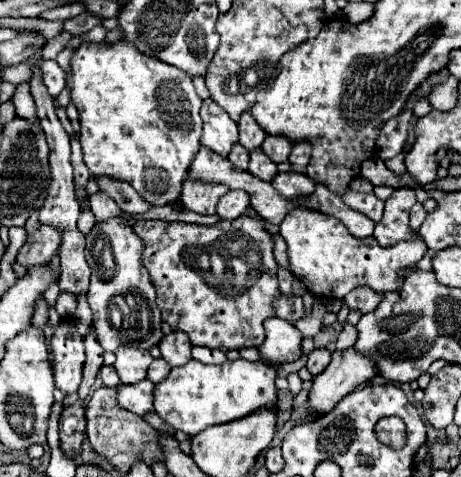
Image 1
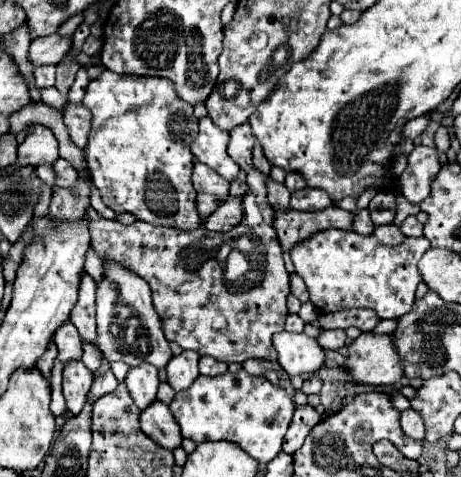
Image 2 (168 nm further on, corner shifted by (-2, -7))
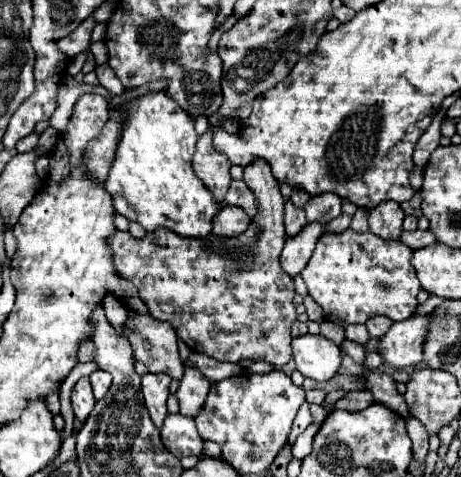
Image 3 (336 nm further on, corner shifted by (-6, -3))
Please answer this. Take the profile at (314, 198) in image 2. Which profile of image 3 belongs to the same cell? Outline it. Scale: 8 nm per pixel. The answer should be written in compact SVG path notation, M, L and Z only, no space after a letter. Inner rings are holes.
M316 195L316 197L310 197L304 211L306 211L308 223L324 225L342 213L340 207L342 207L342 199L338 199L338 195Z

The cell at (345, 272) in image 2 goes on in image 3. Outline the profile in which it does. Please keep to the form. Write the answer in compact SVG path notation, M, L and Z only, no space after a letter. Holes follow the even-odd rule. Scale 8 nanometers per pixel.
M346 229L340 235L326 233L318 239L318 245L308 261L308 265L302 271L302 279L306 281L310 297L324 309L324 315L328 321L340 325L346 329L348 325L354 323L366 323L370 317L384 315L392 321L402 321L408 319L416 313L416 295L420 291L420 283L416 273L410 267L410 255L414 251L406 247L400 241L384 241L372 231L366 233L356 233L352 229Z

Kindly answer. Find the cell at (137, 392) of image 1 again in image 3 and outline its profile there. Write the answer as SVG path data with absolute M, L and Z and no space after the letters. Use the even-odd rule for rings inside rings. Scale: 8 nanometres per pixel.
M168 415L166 423L162 427L162 443L166 449L176 455L178 459L196 455L206 457L204 453L204 439L196 431L196 423L192 419L186 419L184 415Z

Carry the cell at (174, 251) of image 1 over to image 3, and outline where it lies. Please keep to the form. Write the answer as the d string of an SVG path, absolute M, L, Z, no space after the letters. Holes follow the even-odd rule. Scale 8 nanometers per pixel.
M260 159L254 161L250 167L244 169L244 183L254 191L254 195L258 195L258 203L260 203L260 211L262 215L258 215L258 219L248 227L246 233L242 233L240 237L232 237L232 239L220 239L216 235L208 235L208 237L202 237L202 239L186 239L186 237L180 237L172 231L166 231L166 229L158 229L158 231L152 231L152 233L146 233L144 239L134 239L130 233L126 231L116 231L116 235L110 239L110 247L114 251L114 265L118 269L118 273L124 277L124 279L130 279L138 291L140 291L140 297L146 301L148 309L150 309L150 315L158 321L166 321L174 327L174 331L178 333L178 339L182 339L192 351L200 351L200 353L206 353L208 357L214 357L216 361L230 361L230 363L238 363L240 359L250 359L250 361L268 361L272 363L274 367L282 367L290 361L292 357L292 347L290 347L290 327L292 323L296 321L296 309L292 305L292 297L294 297L294 281L290 279L290 275L286 275L280 267L280 253L282 253L282 247L284 247L284 241L286 241L286 233L284 233L284 197L280 195L280 185L278 181L274 179L268 163L262 163Z

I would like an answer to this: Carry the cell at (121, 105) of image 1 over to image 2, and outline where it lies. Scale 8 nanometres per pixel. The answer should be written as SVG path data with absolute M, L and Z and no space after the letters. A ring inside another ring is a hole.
M106 69L100 77L88 83L82 105L92 113L88 143L82 151L88 163L90 179L94 179L94 185L100 189L102 201L116 213L130 211L136 219L152 225L166 223L178 229L200 227L202 219L196 213L196 191L190 179L194 167L190 145L198 135L198 119L194 117L194 107L180 99L174 83L162 77L118 75Z

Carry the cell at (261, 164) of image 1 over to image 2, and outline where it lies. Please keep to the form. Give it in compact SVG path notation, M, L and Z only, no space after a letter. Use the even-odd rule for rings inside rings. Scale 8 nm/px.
M272 177L266 179L266 189L268 189L268 201L272 203L274 209L288 209L288 199L290 191L286 189L284 183L276 183Z

